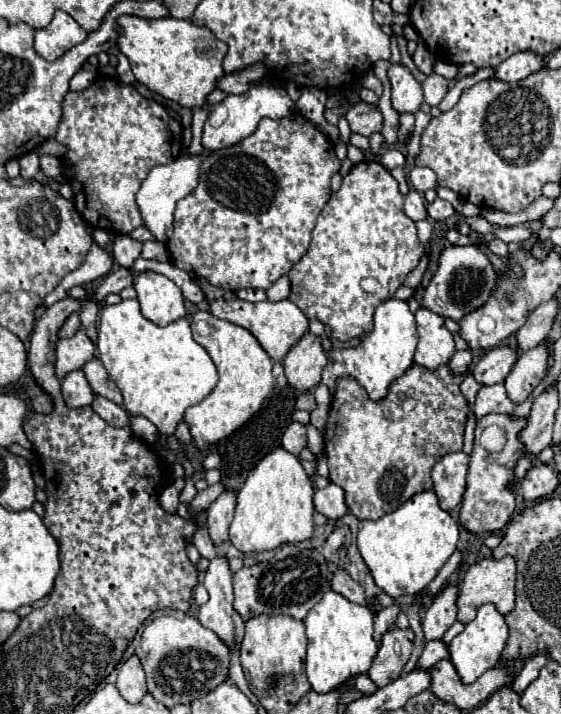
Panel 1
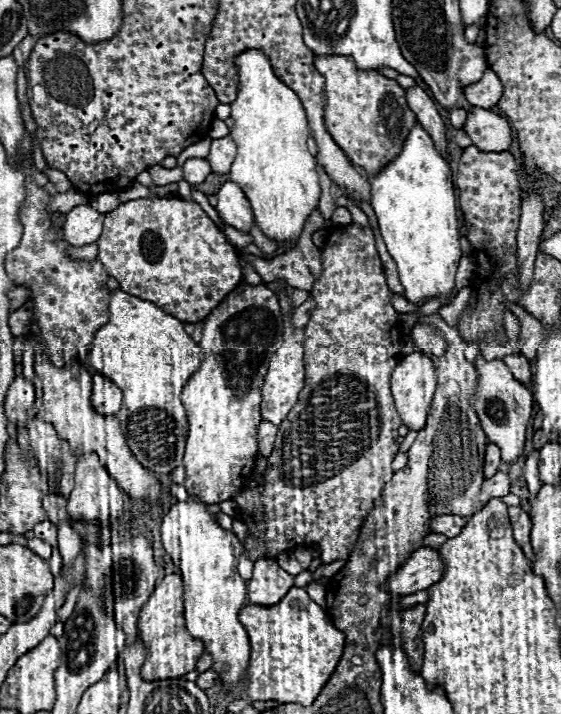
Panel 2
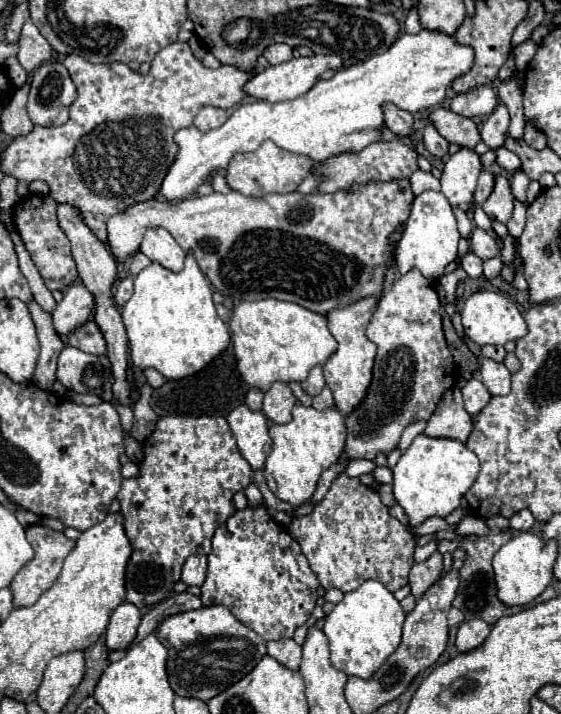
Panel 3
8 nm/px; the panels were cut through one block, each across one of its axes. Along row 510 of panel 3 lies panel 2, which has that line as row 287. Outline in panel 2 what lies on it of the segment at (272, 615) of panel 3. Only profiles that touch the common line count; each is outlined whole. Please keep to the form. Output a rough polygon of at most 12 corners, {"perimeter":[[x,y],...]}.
{"perimeter":[[242,282],[204,320],[180,394],[184,486],[220,504],[248,482],[260,386],[284,328]]}

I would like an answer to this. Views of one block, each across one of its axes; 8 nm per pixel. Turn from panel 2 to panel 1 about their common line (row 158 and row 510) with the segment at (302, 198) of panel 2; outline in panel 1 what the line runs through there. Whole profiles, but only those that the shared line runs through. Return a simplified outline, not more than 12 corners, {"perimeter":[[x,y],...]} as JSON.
{"perimeter":[[268,452],[236,496],[230,542],[246,554],[312,538],[300,458]]}

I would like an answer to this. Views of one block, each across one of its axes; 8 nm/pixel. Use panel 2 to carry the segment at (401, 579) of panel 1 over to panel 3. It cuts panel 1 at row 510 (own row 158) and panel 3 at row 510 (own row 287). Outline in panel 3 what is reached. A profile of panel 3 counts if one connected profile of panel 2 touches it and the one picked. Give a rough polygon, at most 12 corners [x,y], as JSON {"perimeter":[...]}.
{"perimeter":[[416,436],[392,470],[414,528],[446,518],[480,464],[462,442]]}

